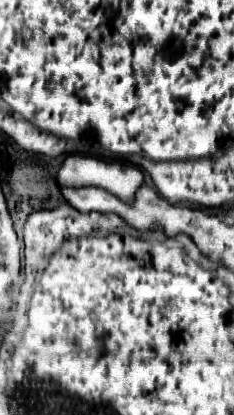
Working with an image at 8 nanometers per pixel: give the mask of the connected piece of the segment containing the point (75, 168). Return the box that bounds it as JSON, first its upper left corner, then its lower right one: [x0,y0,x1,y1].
[56,156,144,200]

